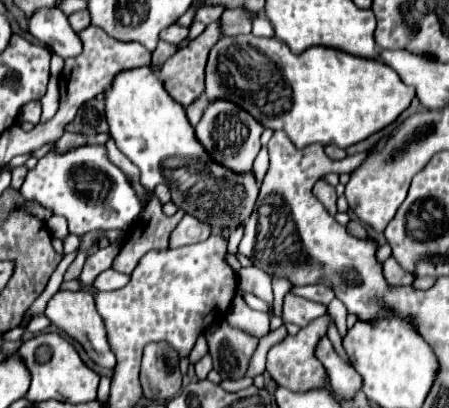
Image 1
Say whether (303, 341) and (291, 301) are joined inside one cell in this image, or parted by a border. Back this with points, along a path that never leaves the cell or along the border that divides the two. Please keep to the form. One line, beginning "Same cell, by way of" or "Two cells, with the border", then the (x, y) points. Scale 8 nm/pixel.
Two cells, with the border (301, 328), (308, 327), (309, 323), (312, 323), (313, 321), (315, 321), (315, 319), (321, 318), (323, 315), (327, 314)

